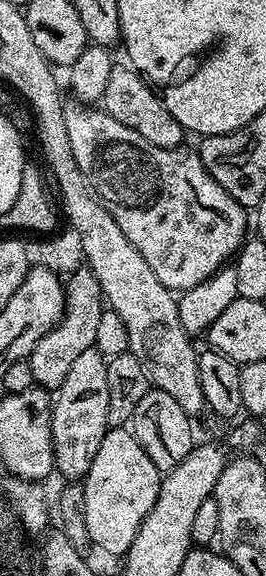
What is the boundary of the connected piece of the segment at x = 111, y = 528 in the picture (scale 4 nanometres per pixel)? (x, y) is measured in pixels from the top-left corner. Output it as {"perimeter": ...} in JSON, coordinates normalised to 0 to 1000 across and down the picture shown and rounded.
{"perimeter":[[[481,745],[398,747],[372,785],[357,785],[357,799],[342,799],[342,813],[312,832],[312,882],[338,943],[451,965],[474,962],[598,861],[609,828],[609,818],[568,806],[568,792],[538,785]]]}

